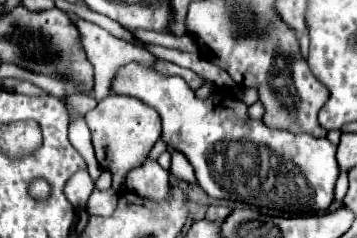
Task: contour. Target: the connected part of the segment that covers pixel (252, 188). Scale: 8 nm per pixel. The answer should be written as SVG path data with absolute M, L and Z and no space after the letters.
M128 63L128 65L122 65L114 77L112 77L112 83L110 83L110 91L116 93L116 95L132 95L140 101L144 101L146 105L154 107L160 117L162 117L162 139L166 141L168 147L172 149L178 149L182 151L188 161L192 163L194 171L196 171L196 179L200 183L200 187L214 199L232 199L232 201L242 201L242 203L248 203L248 205L254 205L254 207L268 207L268 209L280 209L280 211L286 211L290 215L308 215L308 213L314 213L314 211L326 211L330 207L330 203L334 201L334 183L338 179L338 163L336 163L336 147L328 141L328 139L316 139L312 135L306 135L306 133L292 133L292 131L286 131L286 129L272 129L268 127L264 121L254 121L250 123L250 117L248 117L248 105L240 99L234 99L234 97L226 97L220 101L220 95L216 97L206 97L206 99L198 99L194 95L194 91L182 81L182 77L168 77L168 75L162 75L160 71L156 71L154 67L148 67L148 65L142 65L142 63Z

